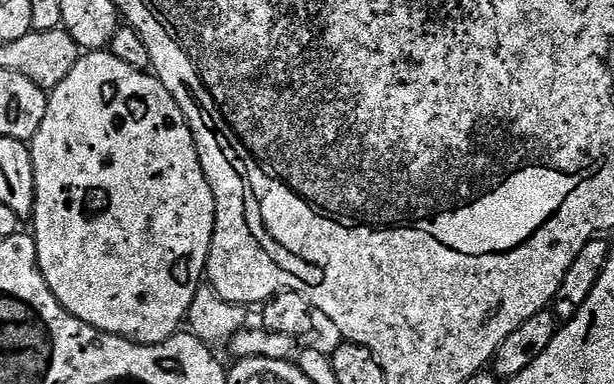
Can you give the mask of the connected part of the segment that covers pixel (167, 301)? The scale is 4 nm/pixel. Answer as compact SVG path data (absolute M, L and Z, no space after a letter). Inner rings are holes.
M106 50L86 52L79 57L78 63L60 80L60 84L49 91L46 115L29 143L32 164L34 165L34 212L32 233L38 266L42 270L48 288L56 300L72 316L84 320L109 334L126 338L130 342L140 342L143 346L155 346L172 335L179 333L178 326L187 321L192 296L196 296L199 286L203 285L206 261L210 255L210 245L214 235L214 197L212 188L204 176L198 149L194 143L194 133L176 100L158 81L153 73L145 74L134 66L129 66L122 58Z

